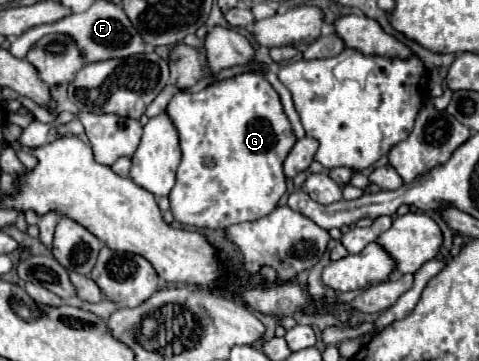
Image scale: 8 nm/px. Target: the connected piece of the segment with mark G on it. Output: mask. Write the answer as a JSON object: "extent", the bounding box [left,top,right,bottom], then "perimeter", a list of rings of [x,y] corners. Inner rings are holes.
{"extent":[167,73,297,229],"perimeter":[[[243,73],[223,79],[207,85],[199,93],[179,91],[169,101],[167,113],[179,131],[183,151],[175,187],[169,193],[171,211],[179,223],[199,229],[225,229],[237,223],[257,221],[277,207],[279,199],[287,191],[283,161],[297,139],[283,113],[279,95],[263,73]]]}

